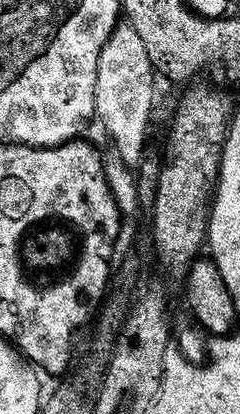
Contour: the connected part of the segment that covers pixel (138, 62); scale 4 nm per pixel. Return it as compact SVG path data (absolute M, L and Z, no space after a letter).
M127 23L118 24L101 48L99 67L95 75L96 120L105 124L107 132L113 136L112 148L133 167L138 164L146 150L145 131L149 127L149 115L153 111L153 77L155 70L143 47L143 39Z

